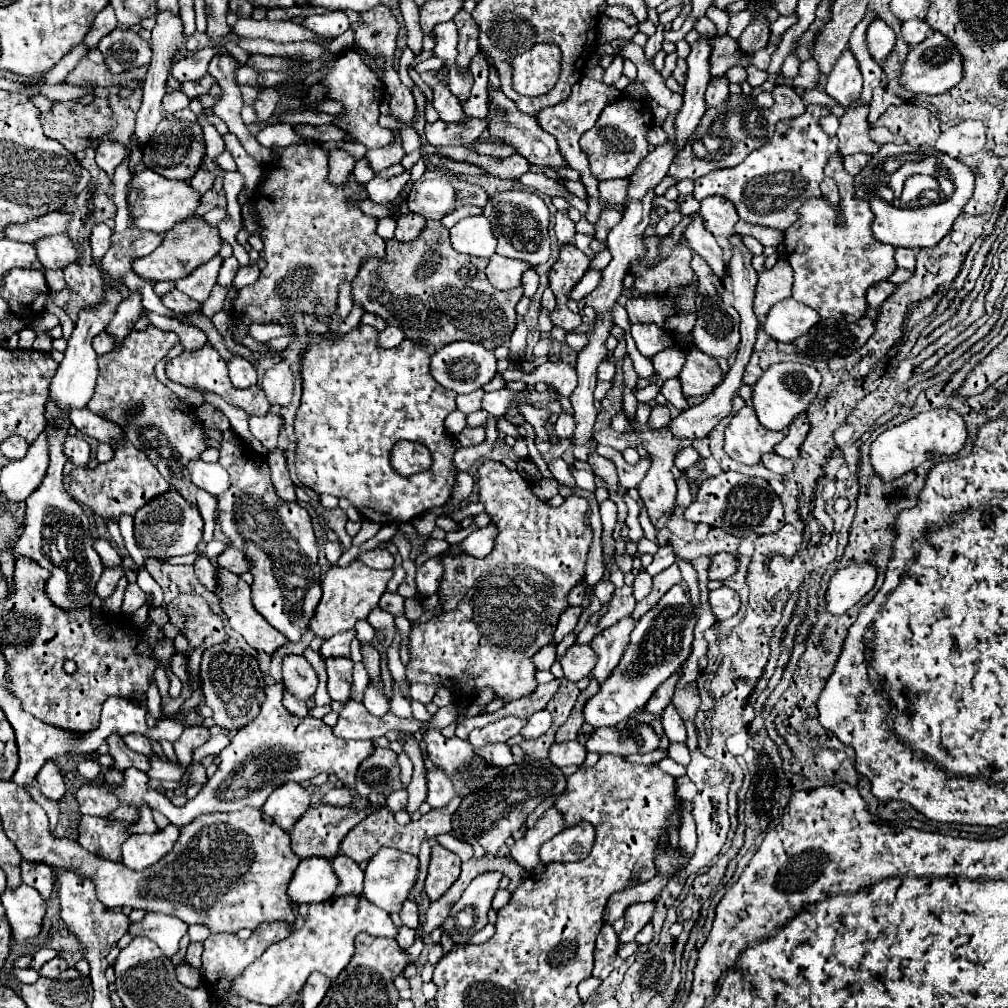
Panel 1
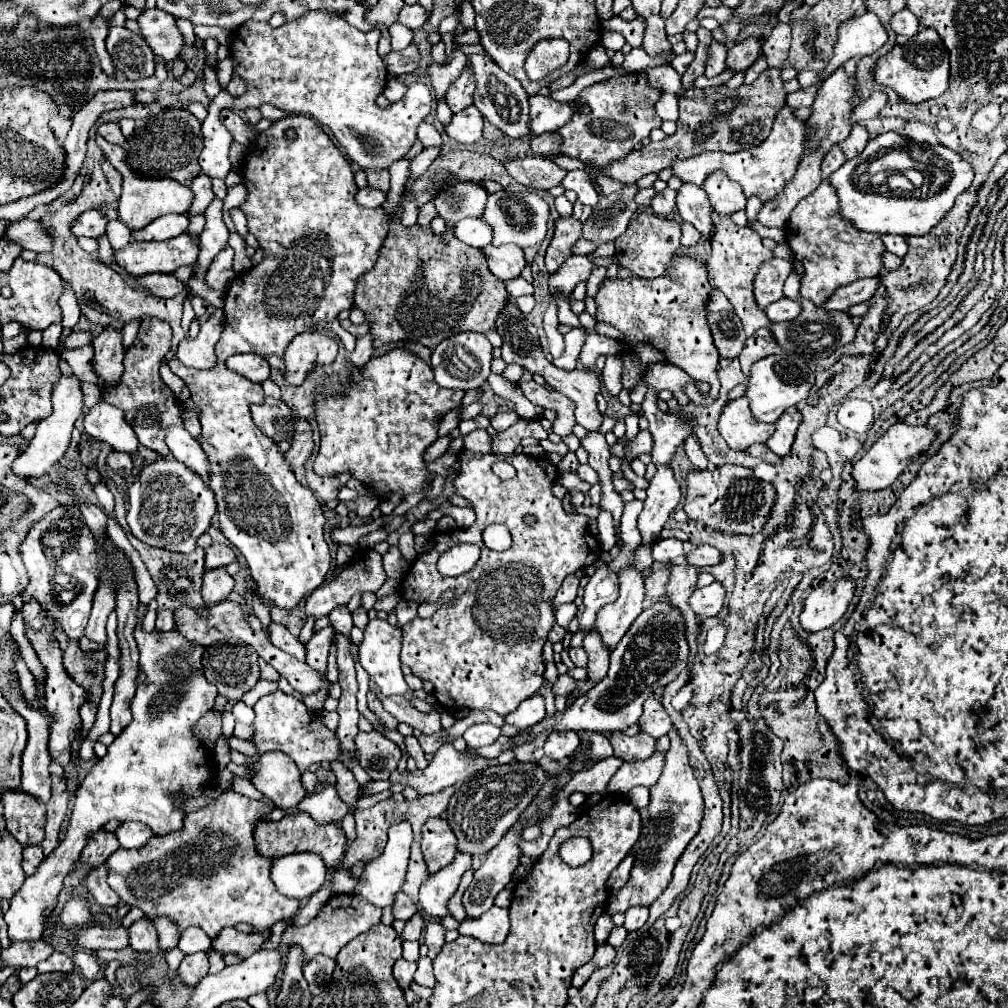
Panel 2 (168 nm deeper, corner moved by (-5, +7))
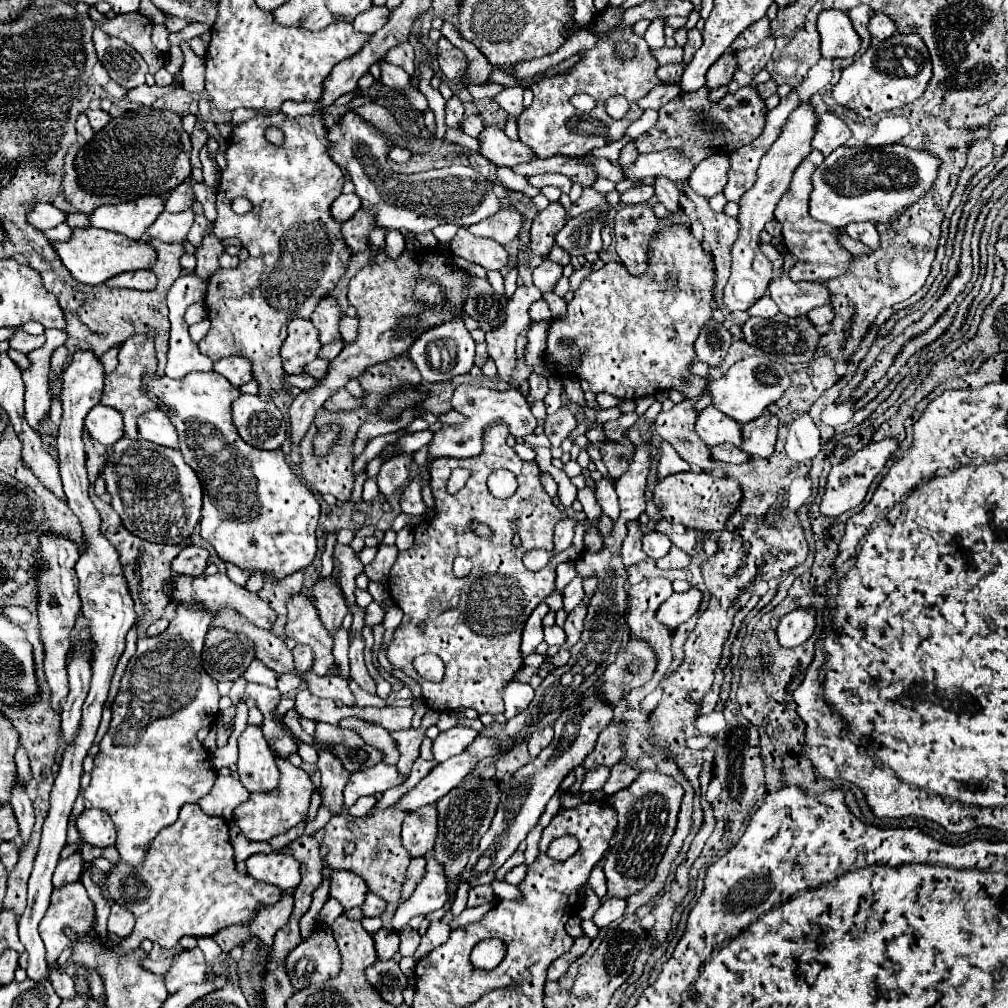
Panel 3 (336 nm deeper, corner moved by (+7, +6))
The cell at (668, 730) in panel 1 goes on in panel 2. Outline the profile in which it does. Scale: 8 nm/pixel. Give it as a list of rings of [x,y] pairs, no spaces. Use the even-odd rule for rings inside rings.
[[[675,727],[669,731],[669,739],[671,739],[671,749],[665,755],[663,775],[659,777],[657,785],[651,787],[649,835],[645,839],[645,845],[643,839],[635,845],[633,849],[635,865],[631,877],[625,883],[625,887],[609,899],[607,913],[625,913],[631,907],[649,907],[667,889],[673,867],[679,861],[679,855],[683,855],[683,851],[699,831],[703,819],[703,797],[697,779],[693,775],[693,769],[689,765],[687,745],[683,745],[683,739],[679,739]]]

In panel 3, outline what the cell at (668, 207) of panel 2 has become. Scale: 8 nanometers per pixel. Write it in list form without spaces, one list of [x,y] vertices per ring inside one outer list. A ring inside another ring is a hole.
[[[639,184],[639,186],[633,186],[627,192],[623,192],[621,202],[625,202],[625,204],[643,204],[643,202],[649,202],[651,196],[653,196],[653,186]]]

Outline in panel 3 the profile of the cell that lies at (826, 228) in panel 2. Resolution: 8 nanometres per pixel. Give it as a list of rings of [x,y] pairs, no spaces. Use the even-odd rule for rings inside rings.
[[[811,150],[811,154],[803,160],[803,164],[797,166],[795,176],[791,178],[791,184],[787,192],[781,196],[779,206],[775,208],[775,218],[783,226],[783,240],[785,246],[791,254],[797,256],[797,264],[789,270],[789,276],[795,282],[801,280],[827,280],[827,278],[837,278],[843,274],[851,262],[851,254],[837,242],[837,232],[831,226],[825,226],[823,222],[815,222],[809,216],[809,194],[811,194],[811,174],[815,168],[823,162],[823,154],[819,150]]]

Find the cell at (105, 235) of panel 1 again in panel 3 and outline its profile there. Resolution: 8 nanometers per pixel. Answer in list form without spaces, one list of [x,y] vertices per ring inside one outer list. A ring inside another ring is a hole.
[[[35,204],[29,212],[27,212],[27,222],[37,228],[37,230],[47,230],[47,228],[55,228],[57,224],[65,222],[65,212],[57,210],[51,204]]]

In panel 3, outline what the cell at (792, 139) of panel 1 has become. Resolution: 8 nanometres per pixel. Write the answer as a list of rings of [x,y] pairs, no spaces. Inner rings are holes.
[[[663,150],[663,152],[651,152],[651,154],[639,154],[635,164],[629,168],[623,168],[623,176],[627,180],[645,178],[645,176],[667,176],[673,182],[683,182],[693,172],[693,164],[679,154],[677,150]]]

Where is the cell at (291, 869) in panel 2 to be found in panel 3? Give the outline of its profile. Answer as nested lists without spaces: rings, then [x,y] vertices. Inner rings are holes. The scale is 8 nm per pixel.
[[[253,854],[247,858],[247,872],[261,880],[279,886],[283,892],[299,884],[299,862],[287,854]]]

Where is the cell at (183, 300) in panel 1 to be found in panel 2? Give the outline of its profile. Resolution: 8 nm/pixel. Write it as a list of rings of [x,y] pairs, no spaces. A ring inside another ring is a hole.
[[[155,273],[155,275],[143,275],[137,281],[141,285],[145,285],[145,287],[149,287],[151,293],[161,297],[161,299],[171,299],[175,295],[185,293],[185,285],[179,279],[175,279],[173,275],[163,275],[163,273],[159,275],[159,273]]]

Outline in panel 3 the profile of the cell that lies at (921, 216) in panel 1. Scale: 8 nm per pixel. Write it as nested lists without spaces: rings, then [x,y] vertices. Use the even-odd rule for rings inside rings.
[[[899,144],[877,148],[881,156],[879,156],[875,174],[853,178],[853,168],[857,168],[857,154],[863,154],[867,150],[869,150],[867,146],[861,146],[861,148],[839,146],[813,172],[813,178],[811,178],[813,192],[809,196],[809,214],[815,220],[825,222],[833,228],[843,228],[849,222],[895,222],[895,218],[899,218],[905,206],[919,200],[933,186],[939,160],[933,154],[911,150]],[[891,168],[895,176],[887,176],[889,186],[885,188],[883,186],[885,174],[891,172]]]

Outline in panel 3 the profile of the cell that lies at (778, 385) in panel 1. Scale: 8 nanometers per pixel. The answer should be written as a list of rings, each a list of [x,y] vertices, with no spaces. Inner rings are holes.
[[[749,356],[749,358],[735,362],[727,370],[727,374],[723,374],[721,378],[715,378],[715,380],[707,378],[705,388],[713,398],[711,406],[721,410],[723,414],[727,414],[735,422],[747,424],[747,422],[755,420],[757,416],[761,416],[763,408],[767,408],[777,398],[781,398],[781,394],[787,390],[789,382],[791,382],[791,378],[779,362],[773,362],[767,356]]]

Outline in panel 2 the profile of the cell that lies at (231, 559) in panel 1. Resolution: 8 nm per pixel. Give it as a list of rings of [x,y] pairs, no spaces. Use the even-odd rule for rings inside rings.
[[[213,543],[207,551],[205,551],[205,569],[215,569],[215,567],[225,567],[229,563],[237,561],[233,549],[229,545],[219,545]]]

